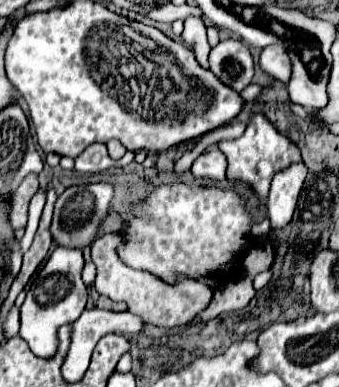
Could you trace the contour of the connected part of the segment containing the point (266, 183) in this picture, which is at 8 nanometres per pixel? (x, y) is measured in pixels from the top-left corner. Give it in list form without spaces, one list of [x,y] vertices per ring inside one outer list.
[[[260,112],[254,114],[250,118],[250,124],[246,126],[244,134],[236,140],[220,140],[218,148],[224,152],[226,160],[228,160],[228,168],[226,168],[226,178],[232,180],[242,180],[246,184],[250,184],[250,188],[256,192],[256,196],[260,196],[260,200],[266,202],[268,197],[268,188],[272,182],[272,176],[294,164],[300,162],[300,150],[294,142],[290,142],[286,136],[282,136],[276,126],[272,126],[272,122]]]

